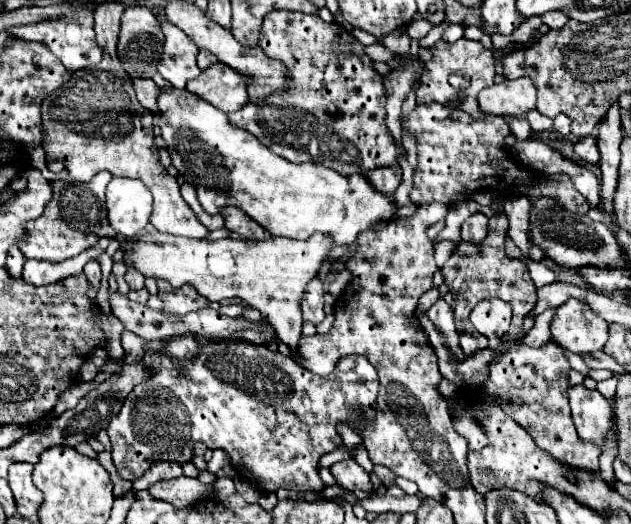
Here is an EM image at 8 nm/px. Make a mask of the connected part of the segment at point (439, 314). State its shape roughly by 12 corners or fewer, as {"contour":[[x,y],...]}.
{"contour":[[438,299],[428,317],[444,331],[446,345],[458,359],[464,353],[458,345],[452,307]]}

